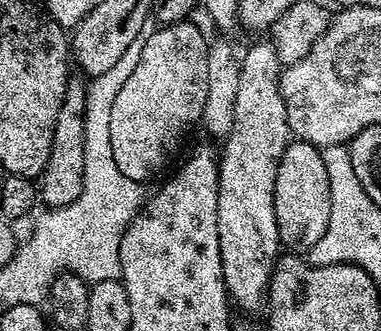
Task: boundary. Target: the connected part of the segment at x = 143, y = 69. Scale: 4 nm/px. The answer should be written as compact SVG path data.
M193 21L171 22L158 28L158 31L147 37L141 43L142 51L138 54L138 59L134 62L134 67L130 70L130 75L123 80L118 86L118 91L114 94L114 99L110 102L110 123L108 129L112 136L112 160L116 160L116 168L120 168L120 172L124 172L124 176L128 176L128 180L136 180L137 182L146 184L149 183L149 178L154 178L170 161L174 158L174 153L178 150L178 145L182 142L182 137L189 132L190 126L198 126L202 120L202 112L204 104L208 100L208 48L210 42L208 38L202 35L202 30L198 26L193 26Z

